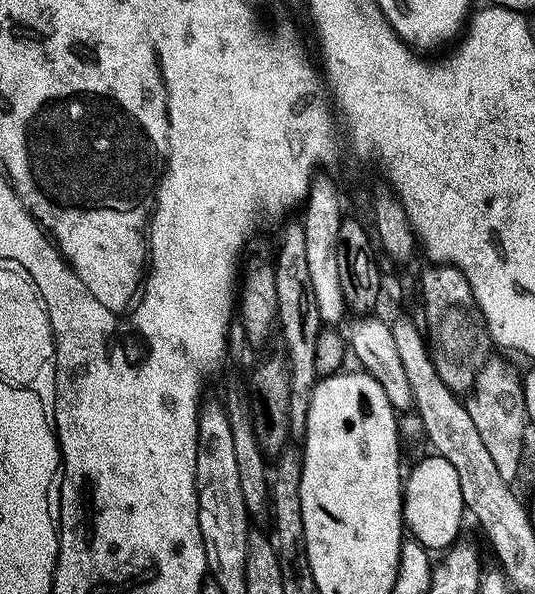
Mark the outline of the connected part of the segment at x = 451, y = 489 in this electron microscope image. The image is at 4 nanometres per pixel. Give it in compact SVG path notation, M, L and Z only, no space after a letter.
M429 453L414 465L410 473L408 471L404 478L402 515L410 536L428 551L446 550L458 540L459 529L465 518L465 507L461 499L461 483L450 462Z

